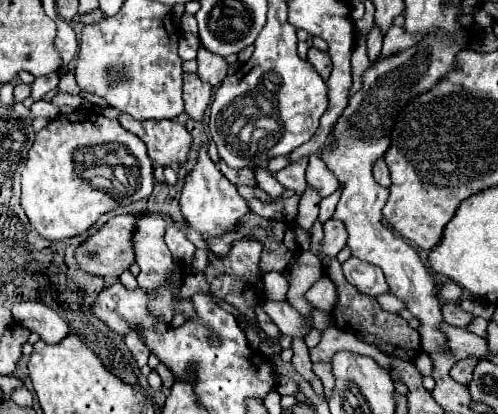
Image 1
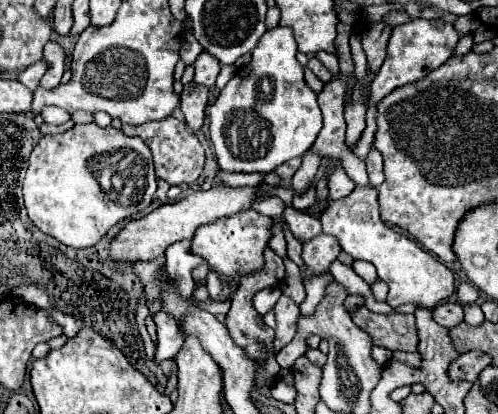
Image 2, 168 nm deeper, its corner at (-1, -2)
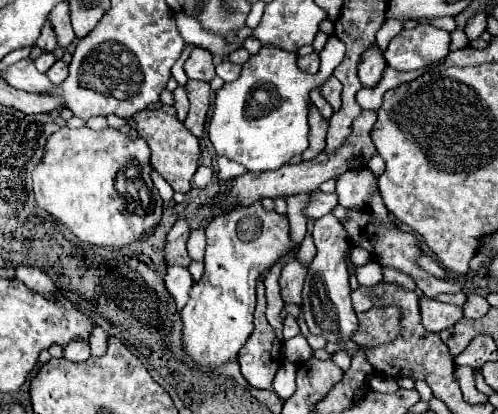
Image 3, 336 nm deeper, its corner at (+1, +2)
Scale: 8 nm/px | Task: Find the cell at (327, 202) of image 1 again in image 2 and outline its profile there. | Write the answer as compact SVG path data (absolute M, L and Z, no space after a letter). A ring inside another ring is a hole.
M416 18L408 24L402 24L398 28L394 28L392 38L388 42L388 54L386 60L380 68L380 72L374 76L372 80L372 92L369 96L369 107L366 112L366 128L364 129L356 148L352 151L362 161L366 160L366 156L373 146L374 134L377 128L376 113L378 100L382 100L386 94L390 94L394 88L406 86L410 82L422 80L428 72L436 70L438 66L442 66L454 52L454 46L458 44L460 34L454 30L452 24L446 24L442 20L424 20L424 18Z

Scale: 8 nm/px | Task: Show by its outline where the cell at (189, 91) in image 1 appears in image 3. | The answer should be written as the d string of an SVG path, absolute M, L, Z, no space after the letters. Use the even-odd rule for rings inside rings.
M188 80L186 92L188 92L188 100L190 100L190 112L188 112L188 118L184 120L184 124L194 136L202 136L206 114L210 108L210 84L198 82L198 80Z

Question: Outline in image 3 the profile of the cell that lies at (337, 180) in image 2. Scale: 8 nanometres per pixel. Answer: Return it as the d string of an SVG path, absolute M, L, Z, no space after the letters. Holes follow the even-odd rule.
M358 168L358 170L348 170L344 172L344 176L340 176L336 180L336 194L338 194L338 202L344 208L350 206L366 206L366 200L370 196L370 192L378 190L376 186L376 178L372 172L368 172L366 168Z

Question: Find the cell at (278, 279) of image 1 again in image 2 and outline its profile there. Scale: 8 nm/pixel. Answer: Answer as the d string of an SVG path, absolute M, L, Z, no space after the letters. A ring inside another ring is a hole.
M280 296L278 304L274 306L274 316L276 316L276 340L274 340L274 350L278 352L280 348L284 348L296 334L298 328L298 316L300 316L300 308L288 298L288 296Z

